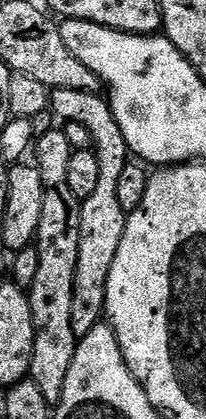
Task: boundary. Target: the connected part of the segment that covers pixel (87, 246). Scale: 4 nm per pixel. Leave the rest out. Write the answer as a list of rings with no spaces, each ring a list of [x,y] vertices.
[[[53,89],[50,92],[49,111],[55,112],[62,122],[80,122],[88,130],[92,151],[100,164],[100,178],[96,190],[82,201],[80,210],[80,258],[76,258],[76,286],[72,294],[72,330],[80,338],[88,334],[97,324],[103,323],[106,315],[106,287],[108,270],[112,270],[112,261],[116,250],[120,250],[120,238],[124,238],[124,226],[127,213],[120,206],[120,174],[124,166],[131,163],[132,153],[124,134],[120,131],[120,122],[110,109],[109,99],[105,95],[82,90]]]

